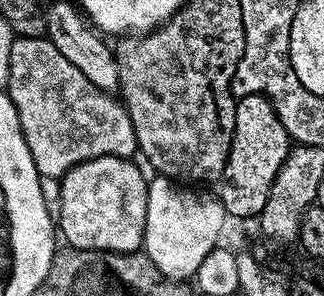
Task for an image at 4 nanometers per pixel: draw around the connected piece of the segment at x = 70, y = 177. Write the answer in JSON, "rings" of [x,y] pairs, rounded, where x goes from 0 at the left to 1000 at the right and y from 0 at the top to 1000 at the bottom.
{"rings":[[[296,530],[278,544],[219,564],[188,615],[188,726],[182,787],[198,824],[231,841],[293,848],[355,848],[358,855],[420,855],[438,838],[454,753],[454,659],[460,611],[435,588],[435,571],[395,530]]]}

